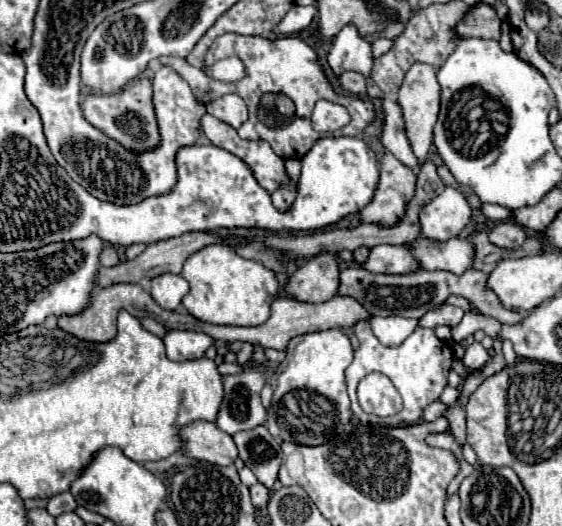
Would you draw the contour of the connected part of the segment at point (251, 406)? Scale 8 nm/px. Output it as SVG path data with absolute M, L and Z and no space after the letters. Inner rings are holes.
M249 371L225 377L225 399L217 417L217 427L229 435L255 429L265 423L265 407L259 393L265 383L265 371Z

